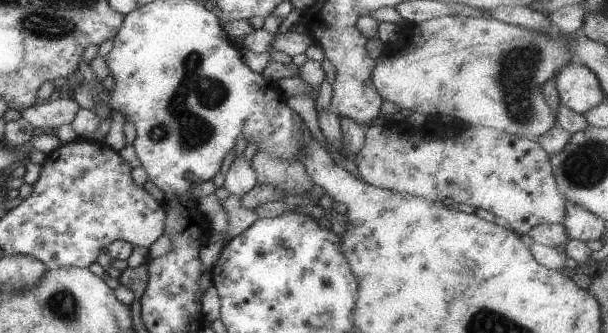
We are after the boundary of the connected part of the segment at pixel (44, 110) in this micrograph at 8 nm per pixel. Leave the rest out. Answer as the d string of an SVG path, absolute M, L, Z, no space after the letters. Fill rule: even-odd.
M63 98L35 104L21 111L21 115L35 131L52 133L54 128L70 124L79 110L75 100Z

